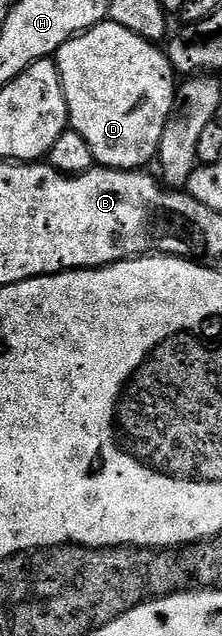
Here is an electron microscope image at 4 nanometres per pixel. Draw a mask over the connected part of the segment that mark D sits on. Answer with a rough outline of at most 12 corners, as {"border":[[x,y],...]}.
{"border":[[106,21],[57,51],[69,127],[102,167],[157,157],[175,72]]}

